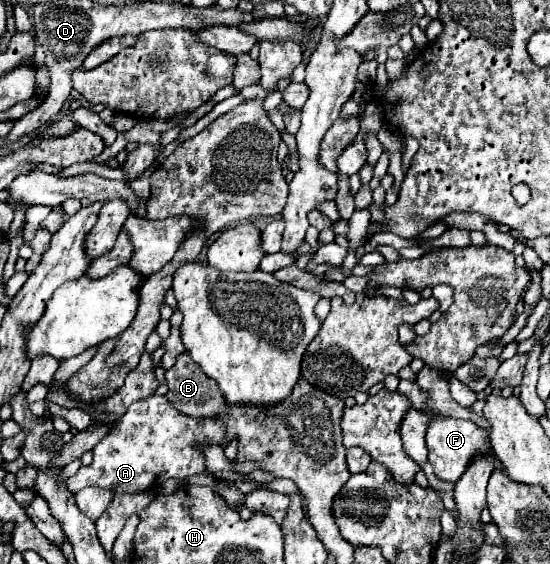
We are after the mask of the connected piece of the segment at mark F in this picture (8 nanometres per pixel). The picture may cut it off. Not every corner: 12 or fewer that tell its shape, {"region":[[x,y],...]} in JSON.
{"region":[[432,418],[426,446],[434,474],[456,482],[488,432],[470,420]]}

